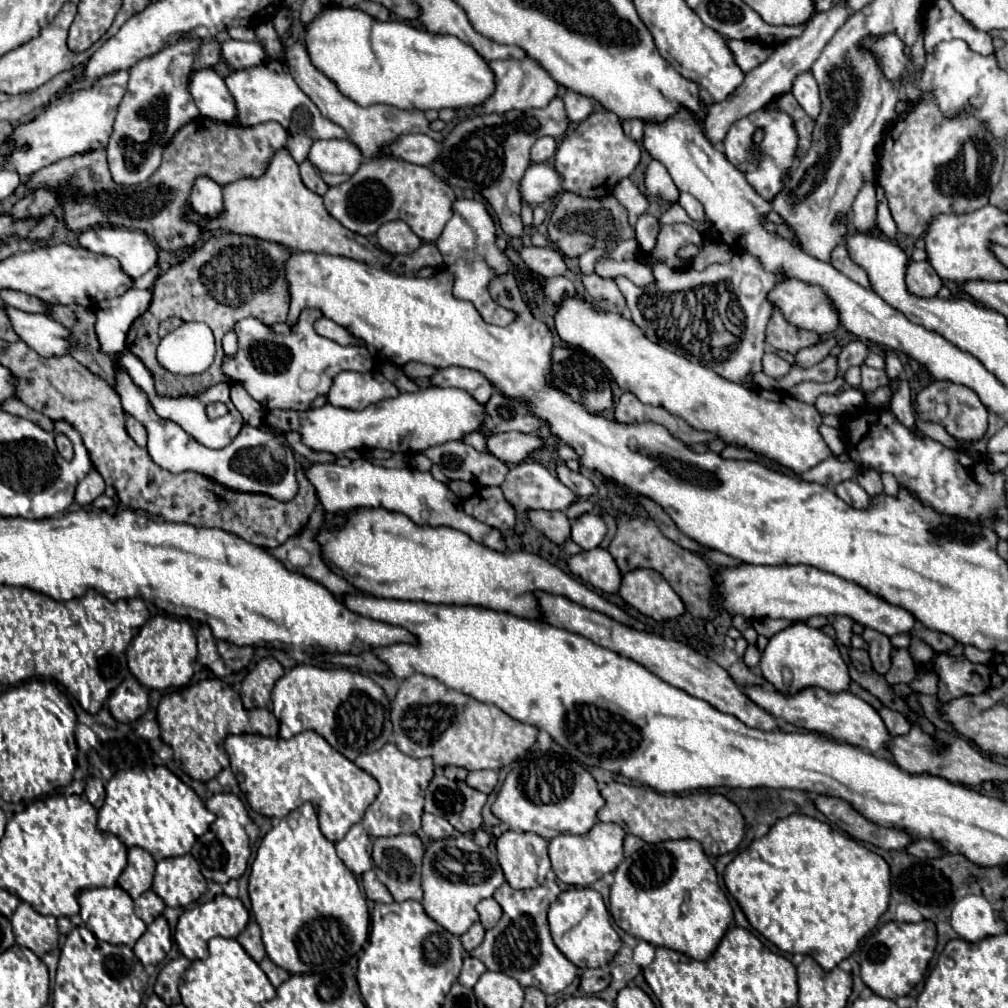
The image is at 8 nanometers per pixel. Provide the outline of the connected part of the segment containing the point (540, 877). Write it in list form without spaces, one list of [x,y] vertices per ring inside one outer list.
[[[506,831],[496,839],[498,863],[514,889],[540,887],[550,871],[548,841],[536,833]]]

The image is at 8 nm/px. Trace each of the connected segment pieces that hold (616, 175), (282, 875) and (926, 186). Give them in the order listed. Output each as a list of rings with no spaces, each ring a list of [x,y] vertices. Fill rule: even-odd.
[[[610,111],[592,113],[576,125],[558,145],[554,169],[562,177],[562,189],[580,197],[602,199],[614,193],[614,187],[632,175],[640,161],[640,145],[624,135],[620,119]]]
[[[310,803],[294,809],[264,835],[252,863],[248,891],[252,899],[252,913],[262,929],[266,955],[288,973],[330,971],[342,963],[348,963],[368,939],[370,915],[366,897],[360,893],[354,873],[336,855],[334,843],[320,833],[318,817]]]
[[[932,97],[922,99],[904,117],[896,121],[896,125],[884,137],[880,149],[882,157],[880,157],[878,185],[884,189],[888,197],[888,205],[900,233],[910,237],[922,237],[928,221],[938,213],[950,213],[950,211],[968,213],[986,205],[992,189],[1000,181],[1002,165],[1006,159],[1006,141],[998,141],[996,137],[992,137],[990,129],[982,121],[976,121],[976,117],[972,115],[966,117],[944,115]],[[912,127],[918,129],[912,131]],[[970,139],[986,143],[976,179],[972,179],[970,183],[970,193],[960,193],[960,191],[944,193],[938,187],[936,177],[942,167],[948,167],[956,159],[964,143]]]

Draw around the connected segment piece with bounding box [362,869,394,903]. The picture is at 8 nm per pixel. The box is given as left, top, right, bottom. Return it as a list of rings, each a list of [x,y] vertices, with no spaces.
[[[372,869],[362,875],[362,885],[364,885],[364,891],[366,891],[368,899],[380,901],[380,903],[392,903],[394,901],[390,891],[378,881],[378,877],[376,877],[376,873]]]

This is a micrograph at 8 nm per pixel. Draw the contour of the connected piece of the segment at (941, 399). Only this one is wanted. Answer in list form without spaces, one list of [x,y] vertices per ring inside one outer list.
[[[932,381],[924,389],[920,389],[914,399],[914,411],[916,411],[916,419],[938,423],[954,439],[960,441],[978,441],[982,439],[988,427],[988,409],[982,405],[978,395],[970,387],[952,381]]]

